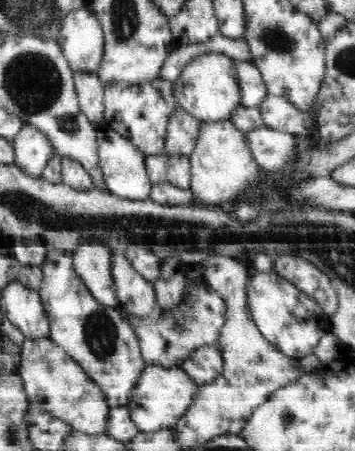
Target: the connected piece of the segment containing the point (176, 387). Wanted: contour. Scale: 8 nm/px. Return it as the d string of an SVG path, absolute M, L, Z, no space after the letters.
M146 364L131 389L131 396L127 403L131 421L143 433L169 430L194 401L197 382L190 379L180 367L162 367L160 364Z

